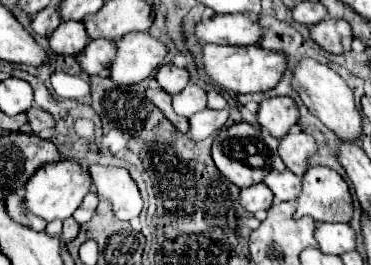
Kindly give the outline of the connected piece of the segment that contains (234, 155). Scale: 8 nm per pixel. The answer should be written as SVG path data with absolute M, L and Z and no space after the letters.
M241 122L241 124L233 124L233 126L221 130L215 136L213 148L211 148L211 158L213 158L215 166L219 168L219 172L229 182L233 182L239 188L247 188L247 186L261 182L263 176L271 170L285 170L285 164L281 162L281 158L277 154L277 146L279 146L277 138L273 138L273 144L271 144L269 138L259 128Z

